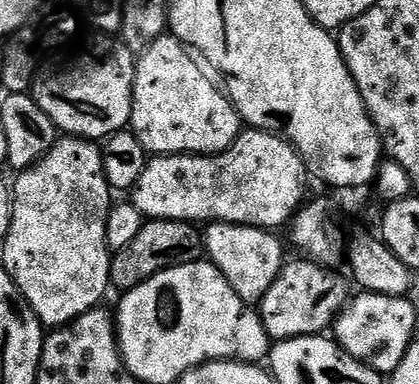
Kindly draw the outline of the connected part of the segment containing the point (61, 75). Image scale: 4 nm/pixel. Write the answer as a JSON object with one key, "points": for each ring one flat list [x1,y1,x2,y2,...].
{"points":[[98,40,102,41,96,42,91,49,84,50,79,61,58,61,47,73,45,70,35,80,32,90,34,100,48,115,48,119,52,119,52,123,59,131,71,137,84,137,87,141,95,143,109,139,129,126,134,102,134,70,136,68,136,55,128,51,128,47,123,45,121,40]]}

